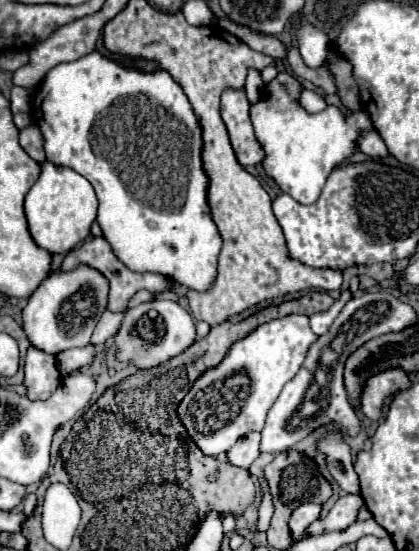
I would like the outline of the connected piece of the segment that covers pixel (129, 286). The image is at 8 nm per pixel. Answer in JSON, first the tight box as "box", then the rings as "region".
{"box":[62,238,172,312],"region":[[[88,238],[86,242],[82,242],[80,246],[76,246],[72,252],[66,254],[64,262],[62,262],[62,270],[72,270],[78,264],[88,264],[96,270],[100,270],[108,280],[110,280],[110,296],[108,296],[108,310],[112,312],[120,312],[126,308],[128,300],[138,292],[138,290],[150,290],[150,292],[162,292],[164,288],[172,286],[168,278],[160,276],[160,274],[150,274],[150,272],[134,272],[130,268],[126,268],[114,254],[114,250],[110,248],[110,244],[104,238]]]}

